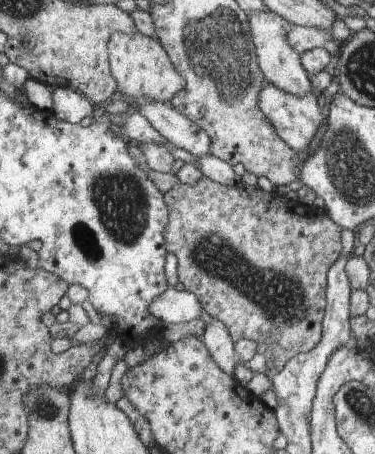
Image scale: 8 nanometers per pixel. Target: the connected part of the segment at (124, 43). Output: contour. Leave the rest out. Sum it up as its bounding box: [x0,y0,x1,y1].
[107,31,186,104]

